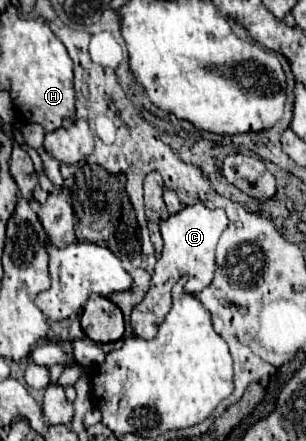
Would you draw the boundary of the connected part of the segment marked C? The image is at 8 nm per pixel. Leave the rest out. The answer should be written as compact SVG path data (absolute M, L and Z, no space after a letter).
M202 203L188 205L182 211L170 215L164 223L160 223L164 249L156 263L156 269L152 275L152 287L148 295L132 311L130 325L136 335L140 335L142 339L152 339L156 335L160 323L166 319L172 307L170 291L180 279L180 275L188 275L188 291L192 291L192 295L200 293L204 287L212 283L216 273L216 245L226 227L228 227L228 217L224 209L208 209Z

